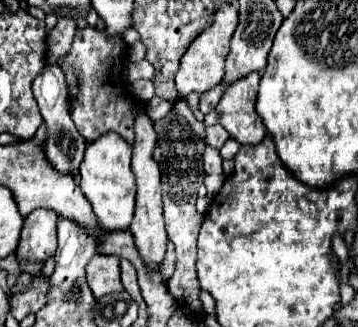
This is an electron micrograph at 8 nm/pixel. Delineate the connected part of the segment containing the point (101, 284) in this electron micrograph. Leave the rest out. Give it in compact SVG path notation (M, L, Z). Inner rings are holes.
M96 254L86 268L86 278L96 298L102 298L112 292L122 292L124 286L120 282L120 258Z

